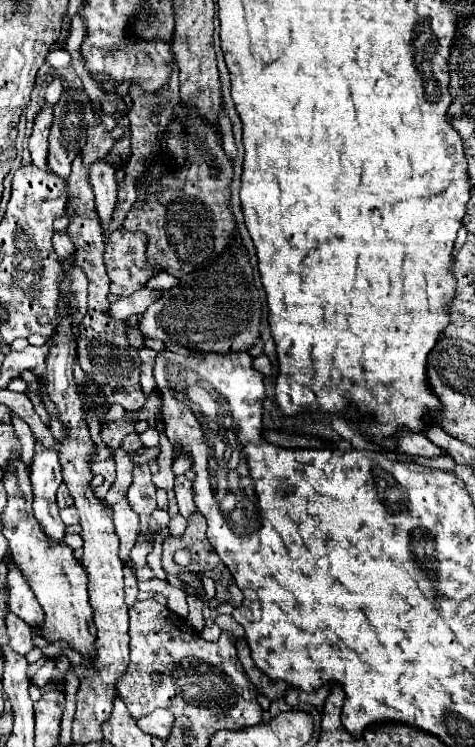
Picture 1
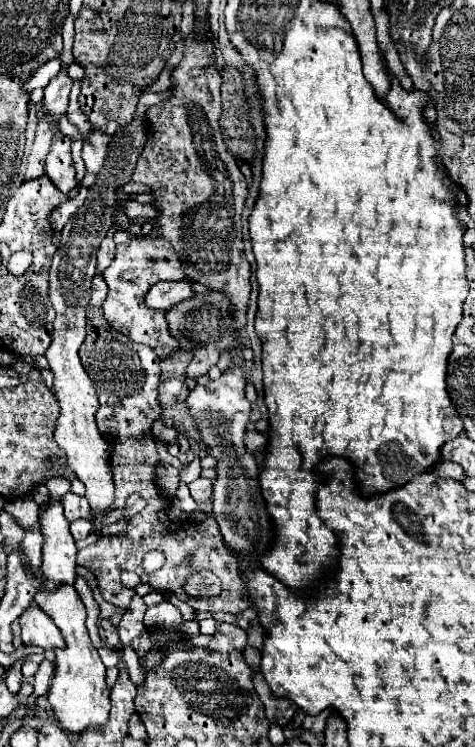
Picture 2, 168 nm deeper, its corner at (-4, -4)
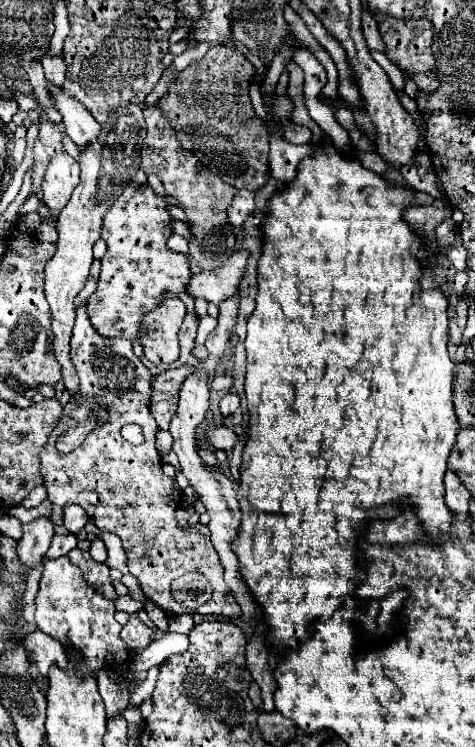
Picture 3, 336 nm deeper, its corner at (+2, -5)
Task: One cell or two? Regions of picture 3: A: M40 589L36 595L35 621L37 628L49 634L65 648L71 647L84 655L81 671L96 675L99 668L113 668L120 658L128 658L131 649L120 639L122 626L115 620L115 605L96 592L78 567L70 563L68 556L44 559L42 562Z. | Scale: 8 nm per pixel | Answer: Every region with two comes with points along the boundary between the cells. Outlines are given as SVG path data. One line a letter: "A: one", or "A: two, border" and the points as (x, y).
A: one

